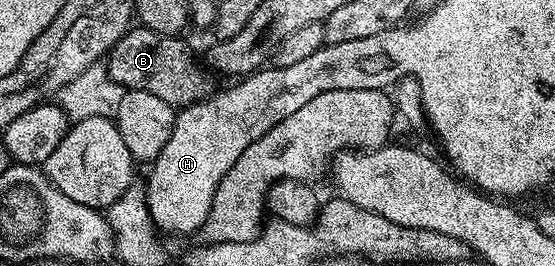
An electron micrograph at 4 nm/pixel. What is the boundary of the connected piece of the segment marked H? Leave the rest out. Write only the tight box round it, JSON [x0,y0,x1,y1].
[146,24,413,234]

